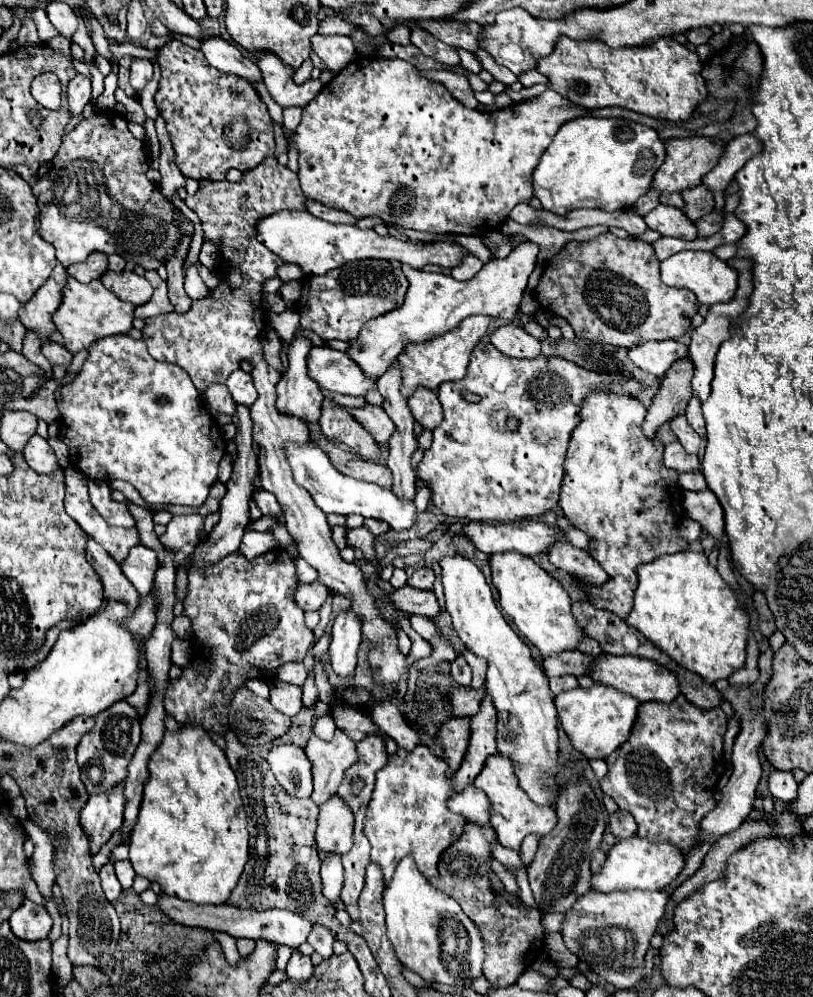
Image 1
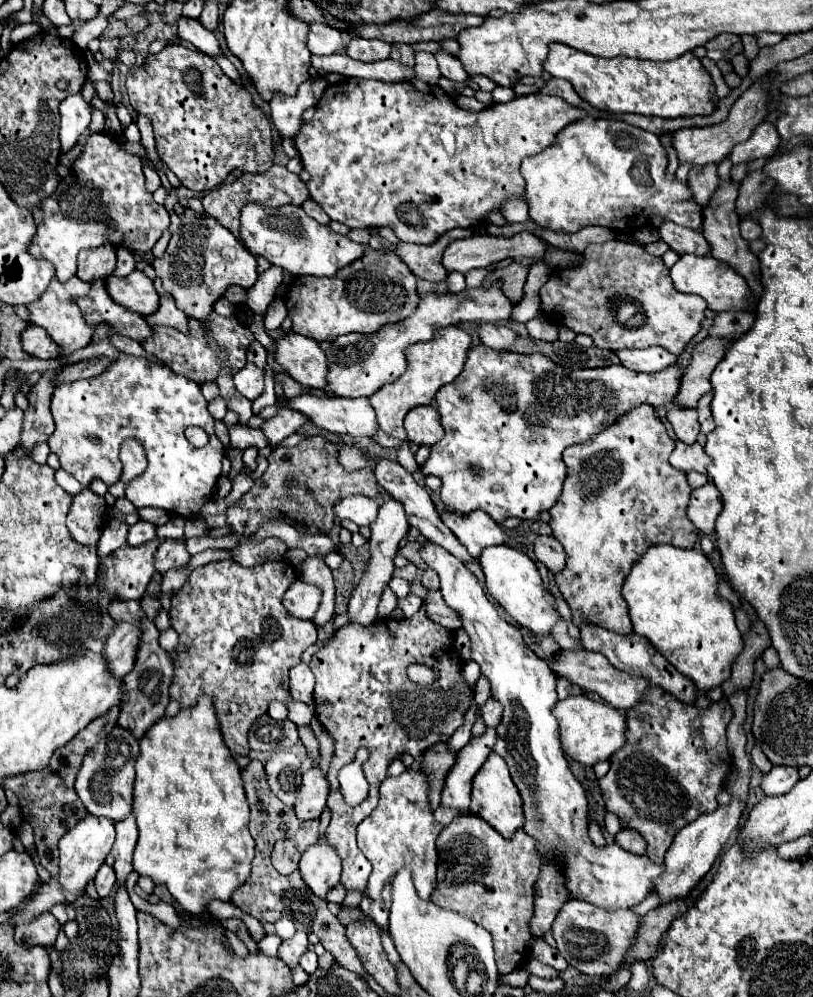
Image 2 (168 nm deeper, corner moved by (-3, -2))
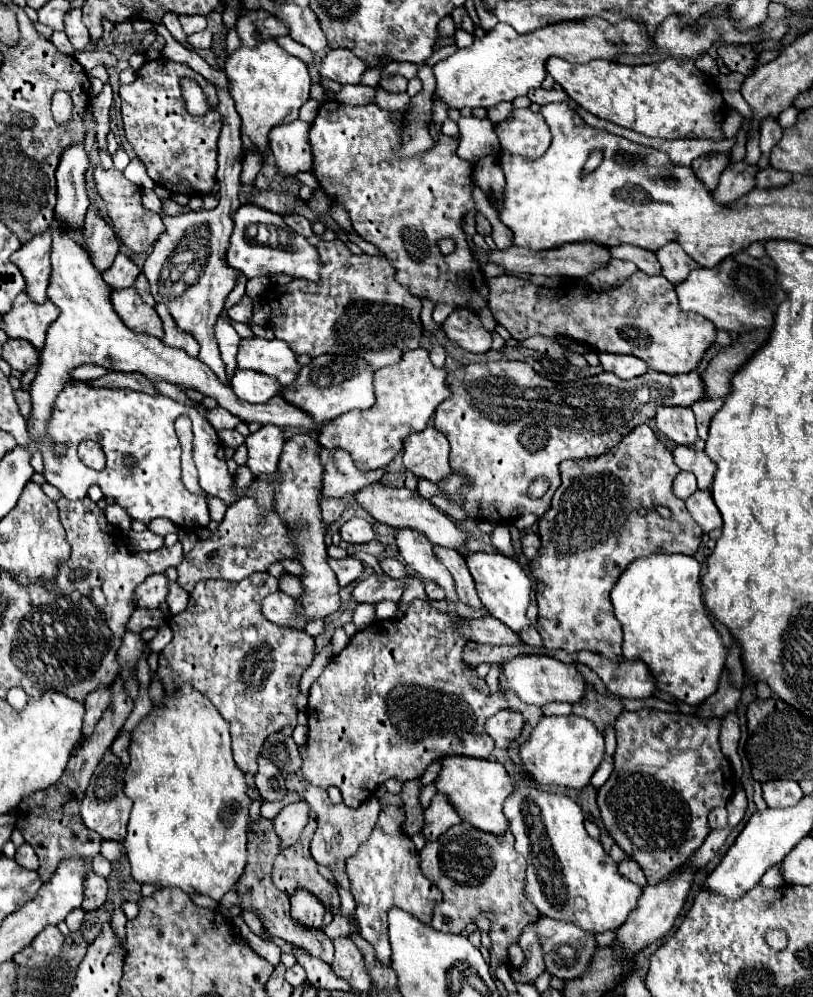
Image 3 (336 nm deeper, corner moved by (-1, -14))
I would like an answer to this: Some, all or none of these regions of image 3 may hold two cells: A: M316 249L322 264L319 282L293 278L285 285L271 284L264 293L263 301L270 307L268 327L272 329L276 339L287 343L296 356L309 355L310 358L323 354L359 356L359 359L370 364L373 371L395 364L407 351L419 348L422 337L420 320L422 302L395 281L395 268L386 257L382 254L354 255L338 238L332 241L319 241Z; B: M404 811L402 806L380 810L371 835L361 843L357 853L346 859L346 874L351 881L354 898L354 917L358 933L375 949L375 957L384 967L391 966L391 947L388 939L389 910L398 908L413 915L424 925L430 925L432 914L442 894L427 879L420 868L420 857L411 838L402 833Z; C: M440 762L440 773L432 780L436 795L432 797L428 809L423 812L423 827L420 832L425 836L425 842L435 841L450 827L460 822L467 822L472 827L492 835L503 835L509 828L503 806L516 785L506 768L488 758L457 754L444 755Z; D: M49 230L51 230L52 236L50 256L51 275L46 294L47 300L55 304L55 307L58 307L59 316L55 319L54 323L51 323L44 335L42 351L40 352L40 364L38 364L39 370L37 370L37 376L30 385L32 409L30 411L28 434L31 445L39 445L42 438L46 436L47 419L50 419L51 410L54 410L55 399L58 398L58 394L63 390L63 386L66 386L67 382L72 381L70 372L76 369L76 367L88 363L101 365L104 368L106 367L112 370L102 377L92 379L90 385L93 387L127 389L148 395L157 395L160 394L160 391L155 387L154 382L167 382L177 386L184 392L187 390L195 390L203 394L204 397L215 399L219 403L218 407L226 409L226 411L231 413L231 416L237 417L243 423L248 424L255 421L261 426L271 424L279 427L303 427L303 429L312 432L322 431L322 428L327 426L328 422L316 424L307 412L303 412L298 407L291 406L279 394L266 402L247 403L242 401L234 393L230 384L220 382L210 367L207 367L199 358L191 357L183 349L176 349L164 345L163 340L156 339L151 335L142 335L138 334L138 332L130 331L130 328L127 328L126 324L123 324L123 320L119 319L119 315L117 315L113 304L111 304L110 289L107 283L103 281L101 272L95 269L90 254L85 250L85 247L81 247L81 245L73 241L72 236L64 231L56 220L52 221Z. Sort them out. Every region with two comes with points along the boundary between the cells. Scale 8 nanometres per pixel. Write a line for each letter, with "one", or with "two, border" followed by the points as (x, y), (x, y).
A: one
B: one
C: two, border (436, 794), (440, 793), (449, 800), (450, 805), (462, 821)
D: two, border (112, 370), (142, 373), (153, 382)

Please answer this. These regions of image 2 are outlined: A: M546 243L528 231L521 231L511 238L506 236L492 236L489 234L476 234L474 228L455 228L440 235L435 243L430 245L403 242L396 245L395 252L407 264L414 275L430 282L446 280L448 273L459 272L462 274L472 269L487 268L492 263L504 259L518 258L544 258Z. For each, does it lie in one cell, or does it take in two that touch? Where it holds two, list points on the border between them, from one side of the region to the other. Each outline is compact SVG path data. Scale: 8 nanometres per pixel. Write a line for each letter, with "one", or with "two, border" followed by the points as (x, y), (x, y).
A: two, border (475, 234), (457, 238), (444, 249), (441, 255), (441, 264), (448, 272)

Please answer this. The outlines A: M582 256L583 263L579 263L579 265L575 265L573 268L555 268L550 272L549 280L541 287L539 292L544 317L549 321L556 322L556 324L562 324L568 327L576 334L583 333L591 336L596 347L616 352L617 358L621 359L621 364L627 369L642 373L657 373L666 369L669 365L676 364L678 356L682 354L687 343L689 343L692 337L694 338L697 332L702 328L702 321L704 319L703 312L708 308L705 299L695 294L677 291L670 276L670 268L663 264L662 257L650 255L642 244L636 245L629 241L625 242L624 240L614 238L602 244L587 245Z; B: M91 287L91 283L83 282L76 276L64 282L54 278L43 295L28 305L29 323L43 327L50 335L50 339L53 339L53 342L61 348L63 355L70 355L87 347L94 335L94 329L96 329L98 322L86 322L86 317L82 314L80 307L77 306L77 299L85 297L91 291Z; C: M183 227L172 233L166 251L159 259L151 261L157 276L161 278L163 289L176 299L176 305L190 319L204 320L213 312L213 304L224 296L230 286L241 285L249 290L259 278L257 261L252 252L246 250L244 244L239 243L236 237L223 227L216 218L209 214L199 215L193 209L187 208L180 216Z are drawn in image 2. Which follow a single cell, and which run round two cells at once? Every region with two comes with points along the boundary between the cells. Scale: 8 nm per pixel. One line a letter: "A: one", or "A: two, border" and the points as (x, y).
A: two, border (616, 352), (620, 348), (645, 348), (652, 345), (660, 345), (677, 356)
B: one
C: one

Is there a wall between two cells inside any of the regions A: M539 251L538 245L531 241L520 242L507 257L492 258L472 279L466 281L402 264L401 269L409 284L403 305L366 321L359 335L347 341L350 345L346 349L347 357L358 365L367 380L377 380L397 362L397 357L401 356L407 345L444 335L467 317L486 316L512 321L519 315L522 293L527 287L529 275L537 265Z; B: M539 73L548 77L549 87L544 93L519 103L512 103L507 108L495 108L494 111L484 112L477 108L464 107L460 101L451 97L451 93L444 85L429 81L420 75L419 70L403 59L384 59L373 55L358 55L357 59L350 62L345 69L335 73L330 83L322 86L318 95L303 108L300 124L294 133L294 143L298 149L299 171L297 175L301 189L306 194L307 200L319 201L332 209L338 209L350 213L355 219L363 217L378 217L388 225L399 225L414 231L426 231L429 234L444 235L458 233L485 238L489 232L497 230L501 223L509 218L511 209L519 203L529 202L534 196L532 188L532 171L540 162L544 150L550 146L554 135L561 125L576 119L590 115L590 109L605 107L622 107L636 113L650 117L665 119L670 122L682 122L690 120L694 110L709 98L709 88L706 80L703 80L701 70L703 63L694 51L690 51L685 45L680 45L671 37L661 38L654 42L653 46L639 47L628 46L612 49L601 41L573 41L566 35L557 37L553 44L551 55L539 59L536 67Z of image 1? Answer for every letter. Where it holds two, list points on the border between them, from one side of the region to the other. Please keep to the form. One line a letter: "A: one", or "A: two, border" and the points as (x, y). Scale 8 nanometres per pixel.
A: one
B: two, border (548, 88), (552, 88), (567, 99), (589, 109)

